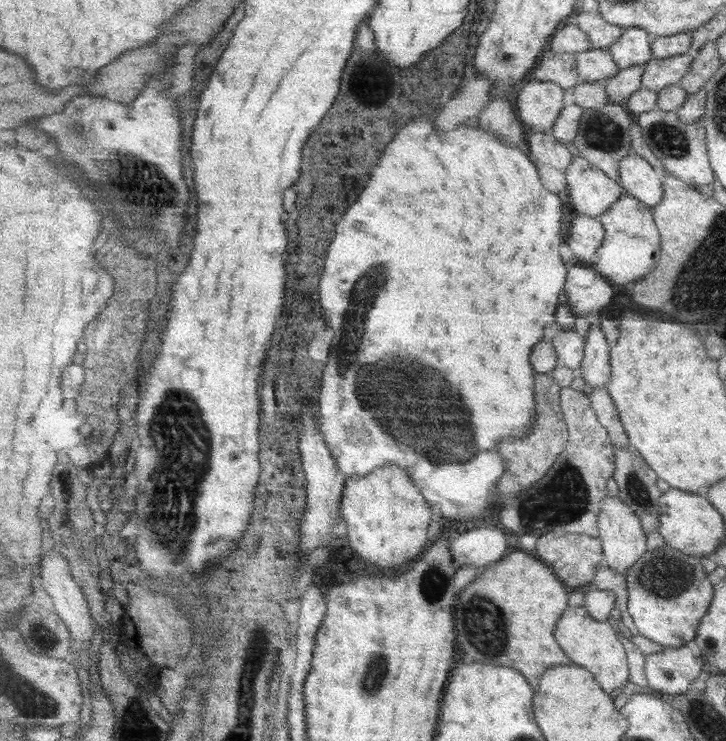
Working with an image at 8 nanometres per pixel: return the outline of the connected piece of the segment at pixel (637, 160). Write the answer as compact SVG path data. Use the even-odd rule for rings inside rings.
M632 153L621 162L621 185L652 208L665 199L663 173L642 155Z

